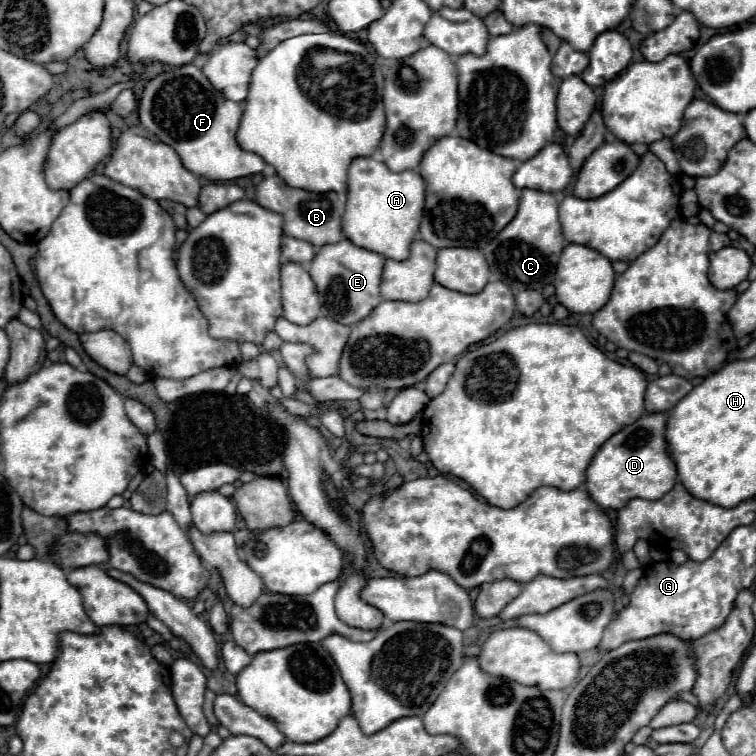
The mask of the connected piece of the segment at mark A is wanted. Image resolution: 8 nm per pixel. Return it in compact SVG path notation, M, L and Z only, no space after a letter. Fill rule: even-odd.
M372 157L354 159L348 169L348 201L342 219L344 235L358 247L376 251L386 259L404 261L418 233L424 211L424 191L424 179L418 171L392 173Z

